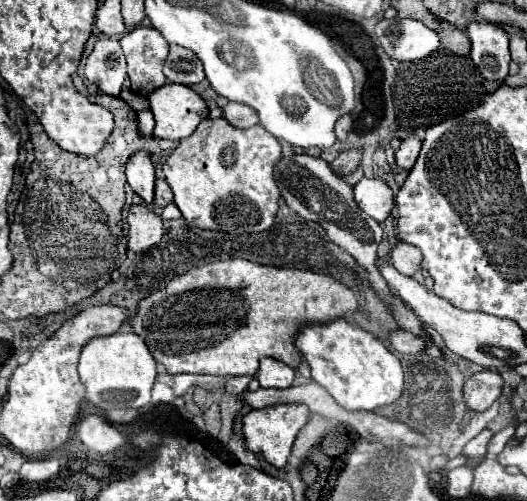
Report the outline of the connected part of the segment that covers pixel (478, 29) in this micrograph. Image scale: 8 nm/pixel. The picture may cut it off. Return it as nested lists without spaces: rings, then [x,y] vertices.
[[[472,22],[466,32],[472,42],[470,58],[474,60],[482,78],[498,82],[504,80],[508,76],[510,64],[508,52],[510,36],[494,24],[478,24],[478,22]]]

